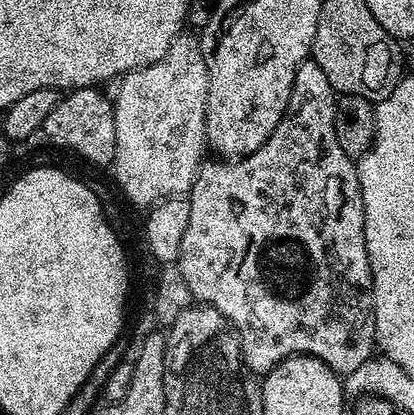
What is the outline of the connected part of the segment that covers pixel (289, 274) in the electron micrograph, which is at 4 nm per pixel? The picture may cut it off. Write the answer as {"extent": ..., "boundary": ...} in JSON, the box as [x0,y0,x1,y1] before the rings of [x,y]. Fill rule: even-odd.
{"extent":[177,60,377,375],"boundary":[[[306,60],[301,63],[301,67],[297,67],[297,75],[293,79],[293,91],[289,95],[289,103],[287,110],[283,113],[283,117],[277,123],[277,127],[273,131],[273,135],[269,135],[269,139],[263,144],[256,153],[251,153],[248,157],[238,159],[210,159],[204,160],[199,166],[199,174],[195,176],[195,182],[191,185],[189,194],[189,227],[185,227],[185,239],[181,239],[181,251],[179,252],[179,260],[177,262],[178,269],[183,273],[184,281],[192,292],[194,300],[204,305],[209,305],[222,315],[229,322],[239,339],[239,344],[243,351],[243,360],[246,368],[251,369],[258,375],[266,375],[280,365],[282,361],[286,361],[289,357],[315,357],[322,361],[332,373],[336,375],[346,375],[357,371],[357,367],[361,367],[364,363],[372,360],[373,354],[377,349],[377,338],[375,335],[375,311],[373,308],[373,294],[371,292],[371,264],[367,258],[367,248],[365,247],[365,215],[363,214],[363,192],[359,186],[359,171],[356,162],[349,155],[345,155],[345,151],[341,151],[341,143],[337,143],[337,135],[335,134],[335,102],[337,94],[332,89],[329,79],[325,79],[325,71],[321,71],[321,67],[317,67],[317,63],[313,60]]]}

